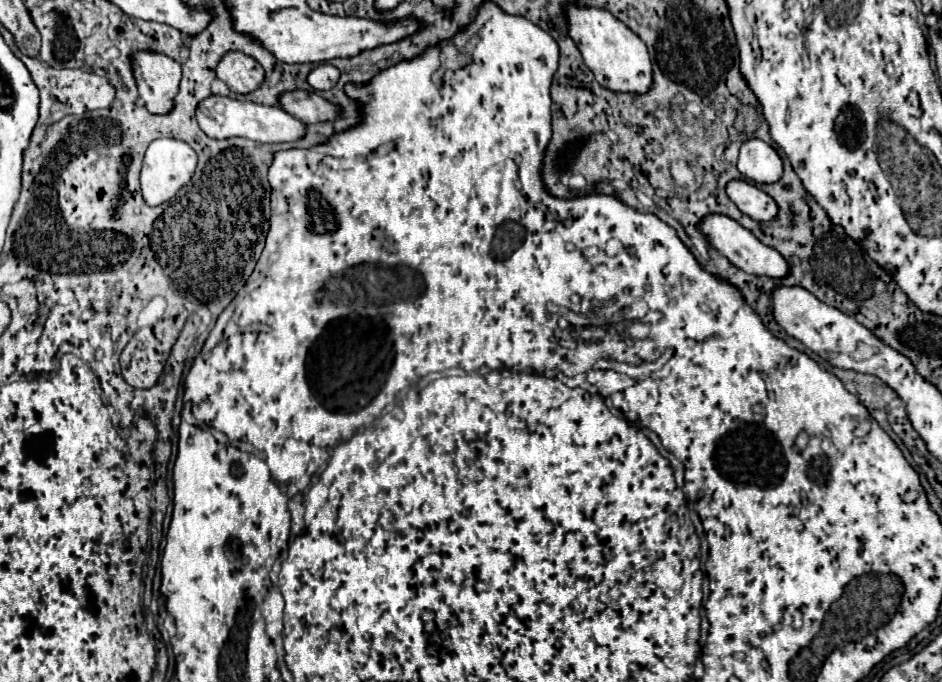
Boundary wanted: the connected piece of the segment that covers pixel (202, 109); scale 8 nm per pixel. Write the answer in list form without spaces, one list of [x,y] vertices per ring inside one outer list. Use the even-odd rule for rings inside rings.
[[[208,96],[206,100],[202,100],[198,104],[198,124],[200,128],[212,136],[212,138],[232,138],[232,136],[244,136],[256,142],[266,142],[266,144],[274,144],[274,142],[296,142],[300,138],[304,138],[306,134],[306,126],[296,120],[294,116],[290,116],[288,112],[284,112],[284,108],[280,106],[264,106],[264,104],[256,104],[256,102],[240,102],[240,100],[232,100],[232,98],[224,98],[224,96]]]

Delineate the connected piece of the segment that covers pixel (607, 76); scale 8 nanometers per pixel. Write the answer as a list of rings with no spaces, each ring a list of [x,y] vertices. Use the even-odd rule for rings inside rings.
[[[568,6],[568,20],[570,20],[568,32],[600,86],[614,92],[630,94],[646,94],[652,88],[652,62],[646,44],[614,14],[600,8]]]

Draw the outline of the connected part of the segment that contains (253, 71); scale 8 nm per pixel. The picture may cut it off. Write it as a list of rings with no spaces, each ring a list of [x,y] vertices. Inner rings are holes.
[[[228,52],[216,68],[216,76],[236,94],[250,94],[264,82],[264,68],[244,52]]]

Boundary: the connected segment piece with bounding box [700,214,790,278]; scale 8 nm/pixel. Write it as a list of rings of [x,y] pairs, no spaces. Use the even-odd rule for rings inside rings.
[[[710,214],[700,222],[700,230],[708,236],[710,244],[724,254],[734,266],[738,266],[740,270],[754,274],[754,276],[768,276],[768,278],[786,278],[790,274],[790,266],[788,262],[782,258],[782,254],[766,244],[762,244],[750,230],[742,228],[736,220],[728,218],[728,216],[720,216],[720,214]]]

